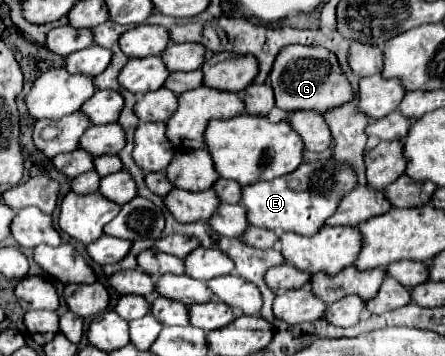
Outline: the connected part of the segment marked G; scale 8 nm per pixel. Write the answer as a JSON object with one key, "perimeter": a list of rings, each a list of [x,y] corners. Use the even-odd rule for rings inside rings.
{"perimeter":[[[287,46],[283,48],[275,58],[269,82],[275,90],[277,108],[285,112],[315,110],[323,114],[355,98],[353,86],[349,84],[345,72],[339,68],[337,56],[323,46]]]}

